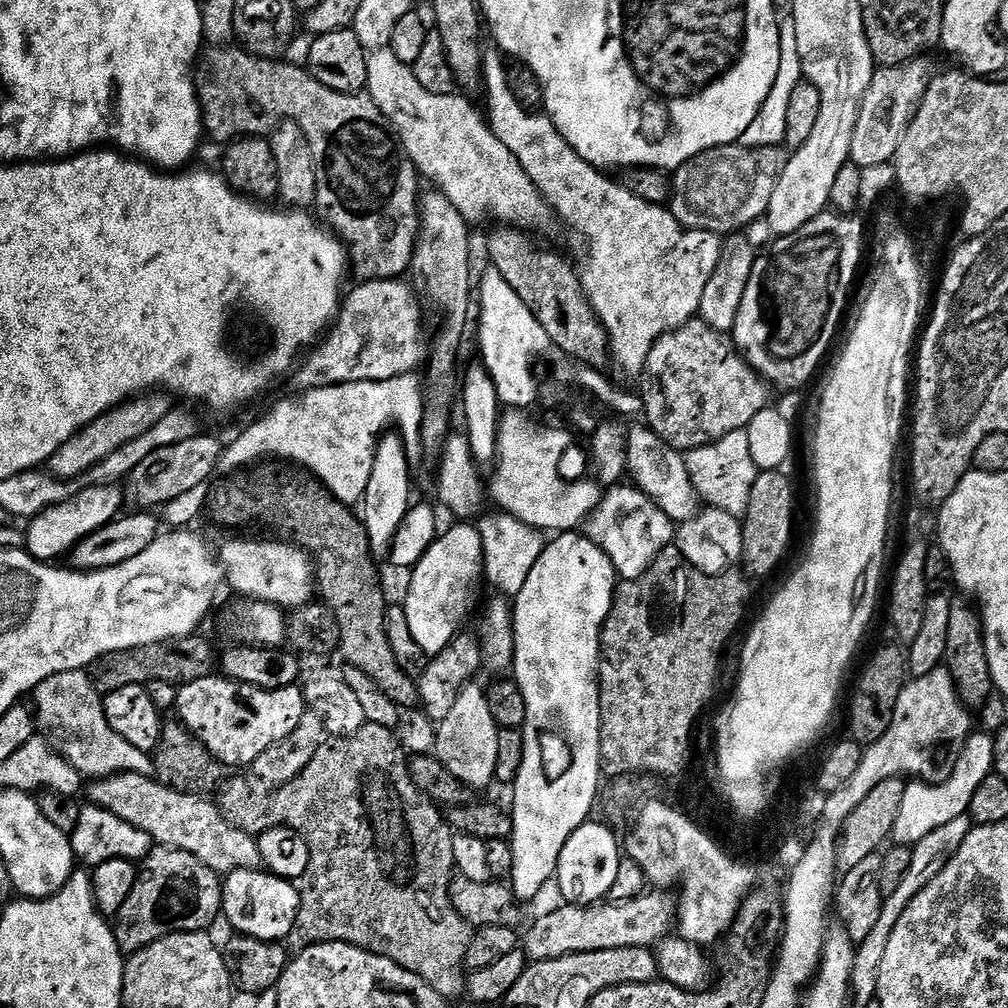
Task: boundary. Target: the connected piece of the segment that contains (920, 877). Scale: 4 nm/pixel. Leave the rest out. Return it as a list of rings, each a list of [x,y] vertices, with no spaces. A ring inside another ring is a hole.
[[[965,814],[958,818],[950,818],[950,822],[946,822],[946,826],[938,826],[938,830],[930,830],[930,834],[926,834],[926,838],[922,838],[920,843],[915,845],[913,852],[916,853],[913,854],[912,861],[905,866],[900,881],[893,886],[892,892],[890,888],[887,893],[884,909],[874,926],[874,930],[870,930],[866,940],[860,942],[855,949],[850,987],[855,1003],[856,1000],[860,1004],[866,1003],[867,1000],[869,1002],[875,1001],[876,987],[878,986],[878,966],[882,966],[882,954],[886,950],[886,942],[890,938],[902,910],[906,910],[908,903],[936,877],[938,869],[949,859],[950,854],[960,847],[960,843],[964,841],[973,827],[971,815]]]

